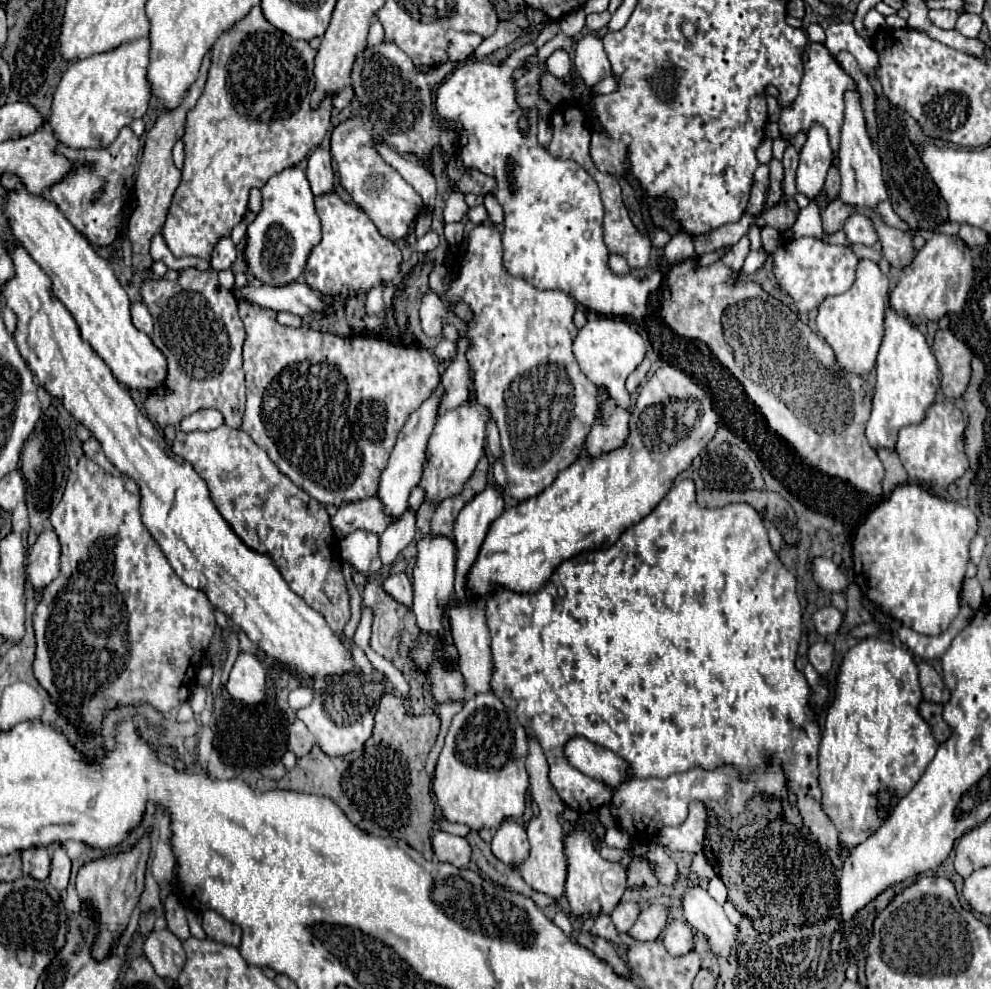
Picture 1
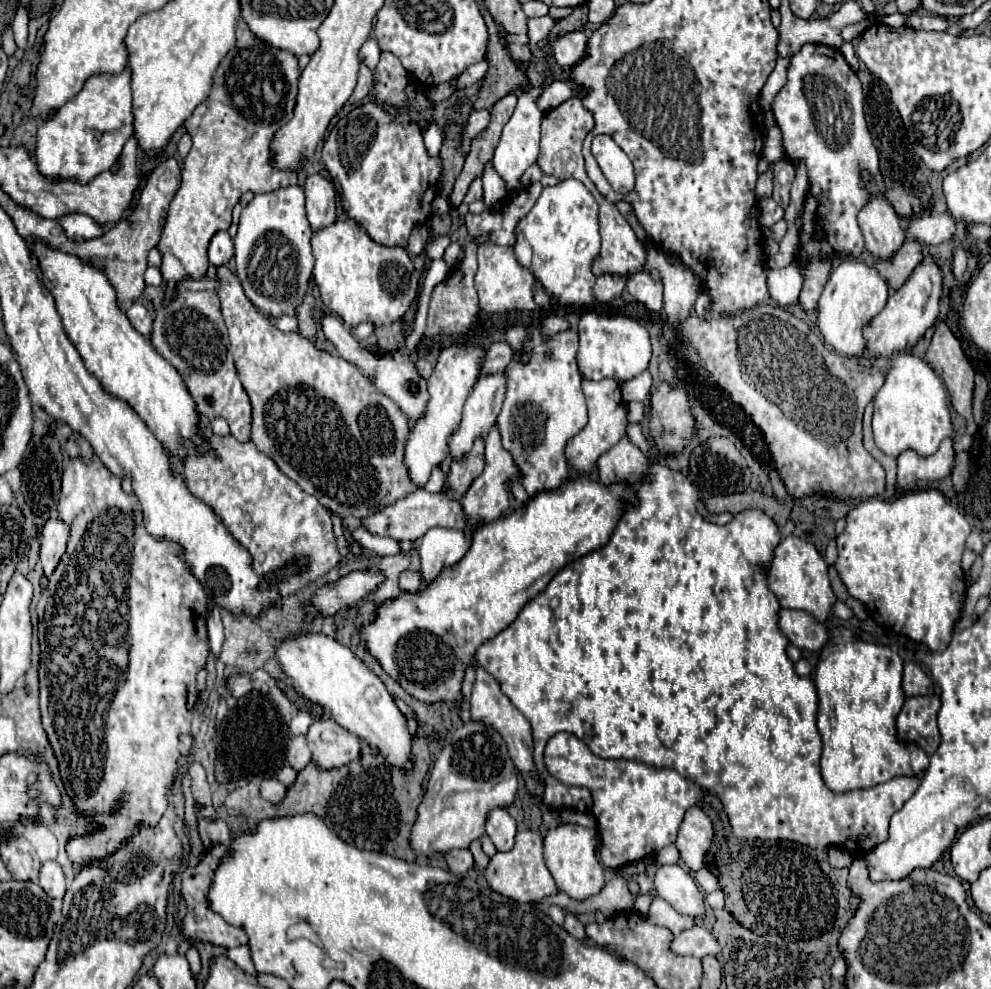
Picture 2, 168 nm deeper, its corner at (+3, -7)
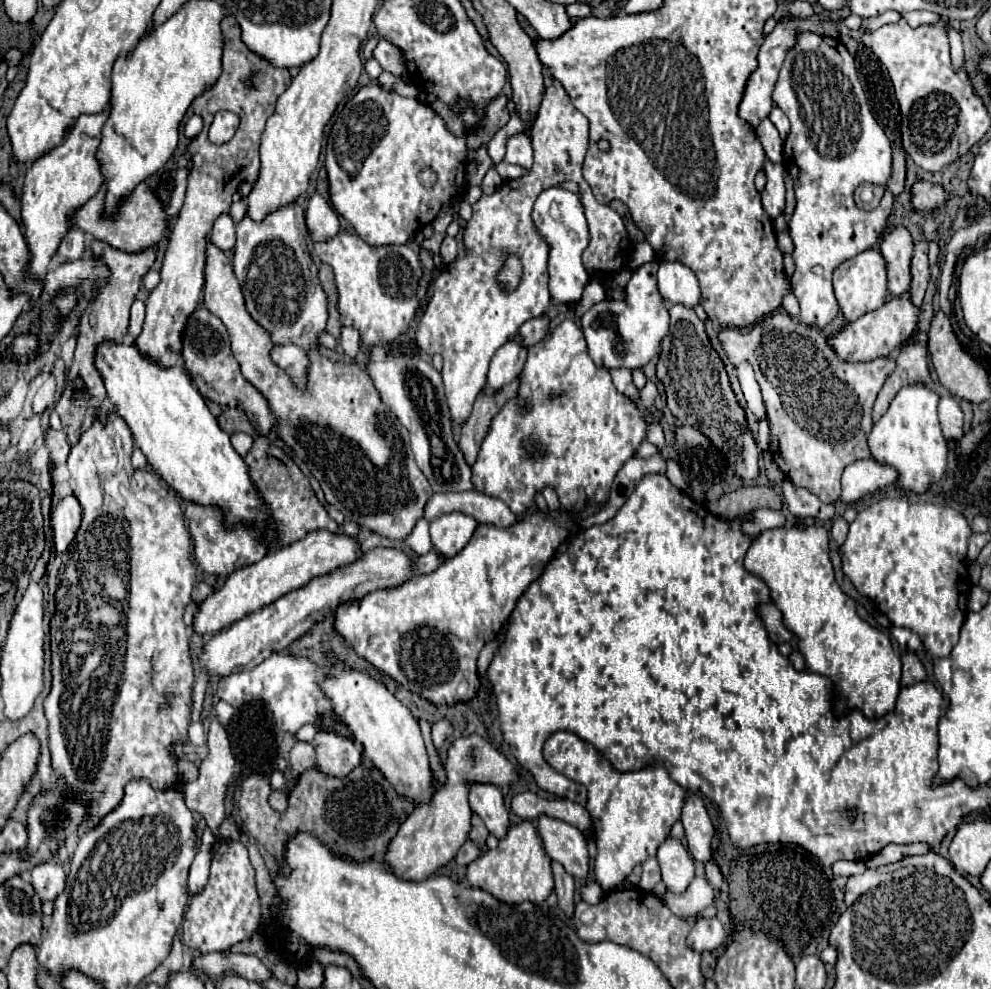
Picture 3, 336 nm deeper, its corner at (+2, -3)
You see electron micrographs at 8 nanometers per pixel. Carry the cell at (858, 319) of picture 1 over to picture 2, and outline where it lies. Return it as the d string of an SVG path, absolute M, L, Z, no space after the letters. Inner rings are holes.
M844 260L838 264L820 296L820 308L818 308L818 328L824 336L824 342L830 344L838 354L844 356L862 356L866 348L866 340L862 336L862 326L868 324L886 304L888 298L888 284L878 274L876 268L858 262L858 260Z

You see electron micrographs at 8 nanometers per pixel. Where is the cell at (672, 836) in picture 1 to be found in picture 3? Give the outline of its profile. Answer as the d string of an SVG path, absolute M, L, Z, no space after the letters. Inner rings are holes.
M697 794L687 798L687 802L683 806L681 822L685 826L689 854L697 862L709 862L711 860L711 840L713 840L715 830L713 830L709 814L705 810L705 804Z

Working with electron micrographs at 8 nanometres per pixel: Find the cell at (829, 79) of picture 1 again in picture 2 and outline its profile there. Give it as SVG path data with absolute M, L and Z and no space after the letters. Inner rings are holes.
M806 44L796 56L792 56L790 64L788 64L786 84L774 96L772 112L778 122L778 128L782 130L784 156L788 158L790 164L804 162L806 170L808 170L810 190L806 194L804 212L800 216L802 226L800 226L800 236L798 236L796 264L800 266L800 274L804 276L798 304L806 314L810 314L810 312L818 310L818 300L820 300L824 284L832 272L834 258L840 254L856 256L864 250L864 238L862 238L862 230L858 226L856 216L870 200L870 192L866 190L864 176L868 174L872 178L872 184L882 188L880 158L878 158L878 150L874 146L874 140L872 140L866 120L864 120L862 84L838 48L824 46L824 44Z

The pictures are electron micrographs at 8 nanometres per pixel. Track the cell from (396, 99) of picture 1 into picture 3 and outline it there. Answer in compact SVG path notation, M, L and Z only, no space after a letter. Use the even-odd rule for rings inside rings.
M379 40L379 44L377 44L377 48L375 48L375 52L373 52L373 58L377 58L377 62L381 64L381 68L385 70L385 72L391 72L391 74L399 74L399 76L403 76L403 72L405 72L405 60L403 60L403 54L401 54L401 50L397 48L397 46L393 46L391 42L387 42L387 40Z

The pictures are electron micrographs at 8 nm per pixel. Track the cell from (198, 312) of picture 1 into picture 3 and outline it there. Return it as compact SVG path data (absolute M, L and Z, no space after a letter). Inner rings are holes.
M203 304L195 308L195 312L189 316L185 324L185 330L181 334L181 358L183 358L187 374L191 376L191 380L195 382L197 390L201 392L205 400L215 402L219 406L241 408L247 414L249 422L255 426L257 434L267 436L271 432L275 424L275 416L271 414L267 400L253 384L249 384L241 376L239 364L235 356L231 354L229 334L227 334L225 324L221 324L221 320L217 320L217 316L213 316Z

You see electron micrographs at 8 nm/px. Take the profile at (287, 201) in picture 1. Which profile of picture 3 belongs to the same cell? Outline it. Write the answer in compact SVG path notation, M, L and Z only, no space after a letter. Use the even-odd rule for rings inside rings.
M291 202L287 206L277 208L261 222L255 222L253 218L243 216L243 220L239 220L235 226L237 226L237 244L235 244L233 270L243 288L245 306L253 316L253 320L257 320L263 328L271 332L271 338L275 344L271 350L271 358L295 380L299 388L305 388L305 374L309 366L305 352L311 346L317 346L315 338L319 332L325 332L325 324L327 324L327 296L319 286L317 268L309 258L309 250L307 250L309 232L305 224L305 210L301 208L299 202Z

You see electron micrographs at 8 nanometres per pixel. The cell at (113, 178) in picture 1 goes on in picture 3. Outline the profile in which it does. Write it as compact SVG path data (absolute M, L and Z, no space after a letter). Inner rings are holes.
M71 228L67 236L61 240L57 252L69 260L79 260L85 252L85 234L77 228Z

